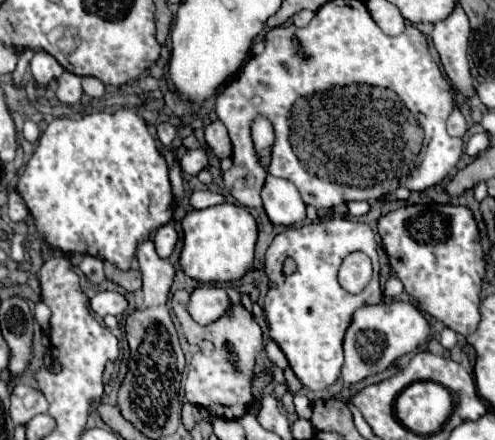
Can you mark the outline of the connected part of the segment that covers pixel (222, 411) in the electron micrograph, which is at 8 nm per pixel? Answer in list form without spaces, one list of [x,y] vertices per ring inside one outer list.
[[[179,290],[173,294],[173,312],[189,343],[197,343],[199,347],[205,347],[205,343],[207,343],[213,347],[213,351],[207,351],[207,353],[199,351],[197,355],[193,355],[187,377],[185,377],[185,397],[189,403],[207,407],[211,413],[215,413],[219,417],[237,419],[245,413],[247,405],[253,399],[251,397],[251,377],[253,377],[255,357],[263,349],[263,331],[241,303],[233,303],[229,307],[227,315],[221,315],[213,325],[192,327],[192,317],[187,311],[189,295],[190,293],[186,290]]]

